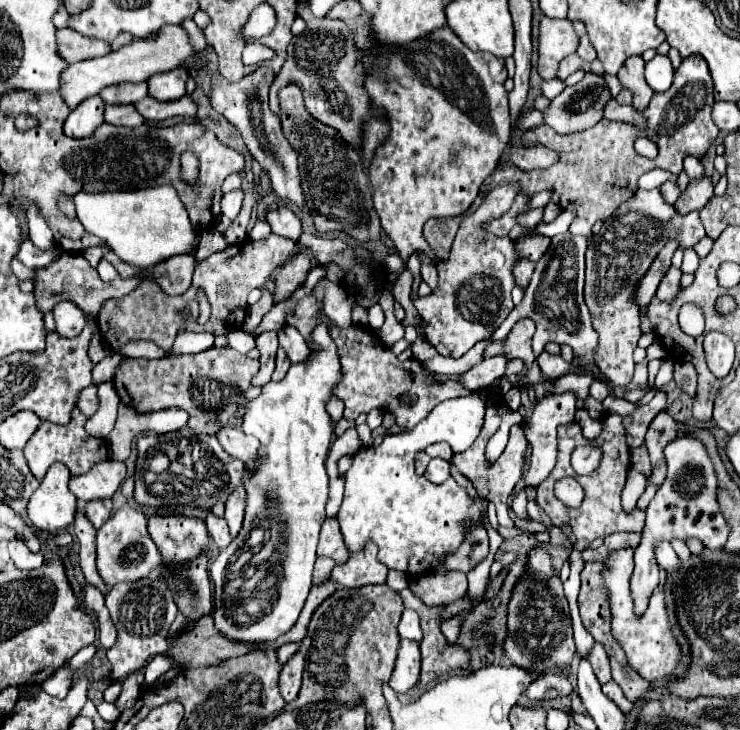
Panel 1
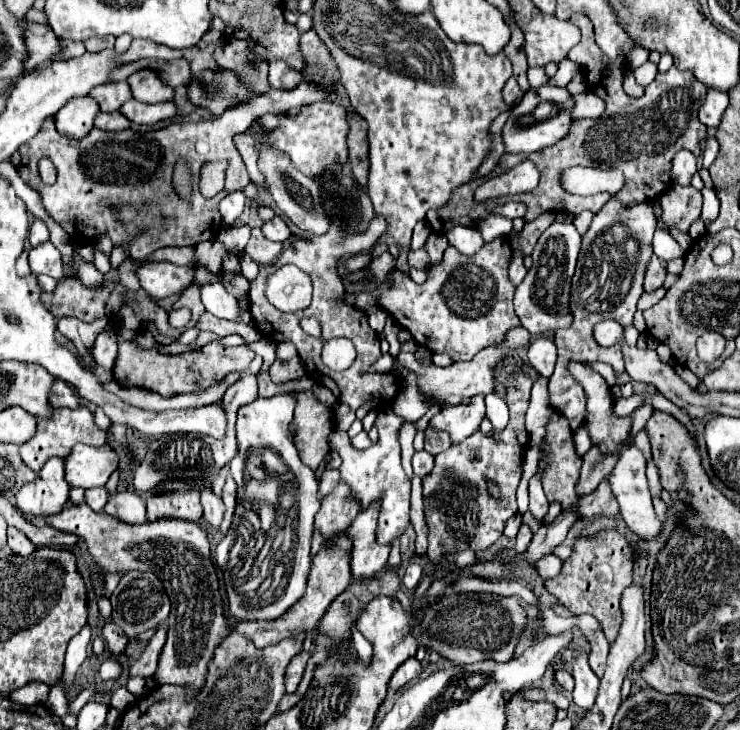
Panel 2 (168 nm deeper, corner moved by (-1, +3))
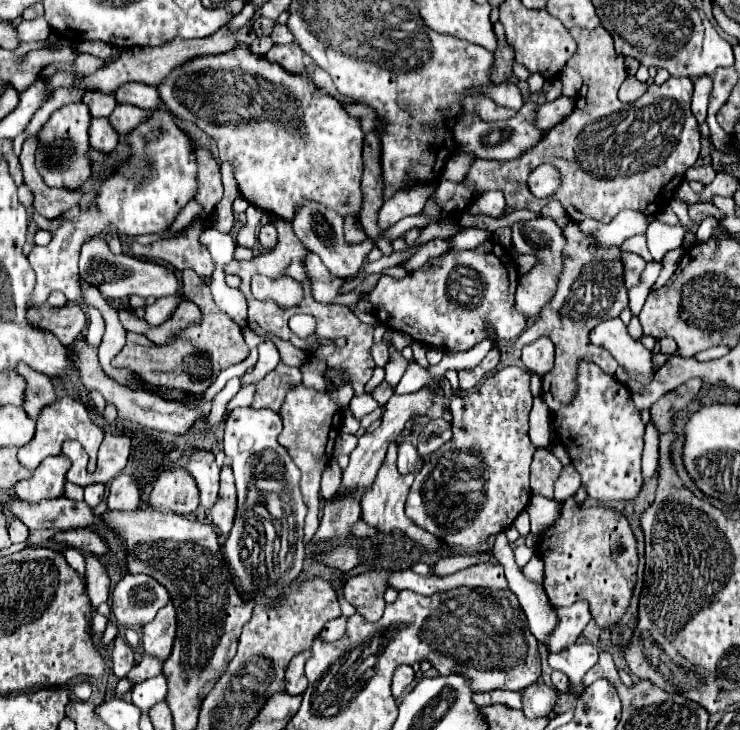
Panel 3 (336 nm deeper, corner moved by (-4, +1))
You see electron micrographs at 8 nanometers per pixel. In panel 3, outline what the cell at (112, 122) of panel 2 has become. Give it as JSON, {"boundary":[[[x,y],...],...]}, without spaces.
{"boundary":[[[94,118],[90,126],[90,144],[100,152],[112,152],[118,144],[118,132],[112,128],[108,118]]]}

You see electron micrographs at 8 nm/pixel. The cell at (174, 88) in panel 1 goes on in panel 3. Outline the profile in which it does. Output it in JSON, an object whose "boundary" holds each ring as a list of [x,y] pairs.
{"boundary":[[[138,82],[120,86],[116,90],[116,100],[120,104],[132,104],[142,110],[154,110],[154,108],[160,108],[160,104],[162,104],[158,88],[148,86],[148,84],[138,84]]]}

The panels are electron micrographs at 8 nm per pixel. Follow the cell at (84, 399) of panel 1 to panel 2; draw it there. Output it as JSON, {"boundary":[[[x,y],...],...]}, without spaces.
{"boundary":[[[53,382],[53,390],[49,394],[49,406],[53,408],[77,408],[81,404],[81,400],[77,398],[77,394],[65,384],[65,382]]]}

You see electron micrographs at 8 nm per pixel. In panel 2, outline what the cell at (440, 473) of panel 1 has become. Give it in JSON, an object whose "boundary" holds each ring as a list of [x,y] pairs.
{"boundary":[[[425,450],[415,452],[413,458],[411,458],[411,464],[413,464],[413,472],[423,478],[423,476],[427,476],[429,470],[433,468],[433,456],[431,456],[429,452],[425,452]]]}

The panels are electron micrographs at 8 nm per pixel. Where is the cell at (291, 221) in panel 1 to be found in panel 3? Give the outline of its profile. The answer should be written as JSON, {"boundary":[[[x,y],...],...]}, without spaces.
{"boundary":[[[266,224],[260,228],[260,234],[258,234],[258,240],[264,248],[274,248],[278,244],[278,230],[272,226],[272,224]]]}

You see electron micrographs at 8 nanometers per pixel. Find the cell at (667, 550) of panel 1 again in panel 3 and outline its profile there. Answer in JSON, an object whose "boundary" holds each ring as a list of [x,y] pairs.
{"boundary":[[[582,360],[578,392],[568,408],[554,412],[554,428],[572,456],[590,498],[600,502],[634,500],[642,490],[640,460],[644,450],[644,422],[632,402],[630,390],[602,372],[596,364]]]}

